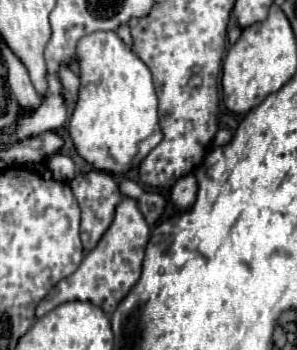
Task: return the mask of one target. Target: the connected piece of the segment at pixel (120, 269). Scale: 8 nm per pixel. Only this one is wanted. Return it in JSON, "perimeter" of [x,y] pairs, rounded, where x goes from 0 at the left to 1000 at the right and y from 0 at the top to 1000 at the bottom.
{"perimeter":[[[421,563],[394,586],[380,637],[367,643],[367,654],[340,677],[340,694],[327,694],[327,706],[279,734],[266,769],[246,786],[205,797],[172,826],[172,837],[131,866],[125,906],[145,906],[172,883],[185,883],[192,871],[226,866],[226,860],[253,860],[253,854],[313,860],[360,900],[374,900],[394,883],[401,860],[434,837],[434,826],[461,809],[461,797],[475,786],[475,746],[488,729],[488,700],[502,689],[502,671],[508,671],[508,649],[495,643],[475,597],[461,591],[461,574]]]}

